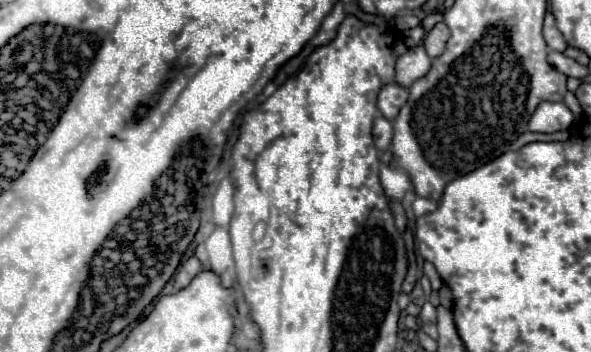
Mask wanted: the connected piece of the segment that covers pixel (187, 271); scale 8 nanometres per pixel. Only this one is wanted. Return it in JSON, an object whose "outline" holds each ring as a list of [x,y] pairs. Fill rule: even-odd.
{"outline":[[[190,256],[190,258],[188,258],[184,264],[180,264],[180,268],[176,270],[176,274],[174,274],[174,288],[176,288],[176,290],[186,288],[186,286],[190,284],[190,280],[200,272],[200,268],[202,268],[200,260],[198,260],[196,256]]]}

